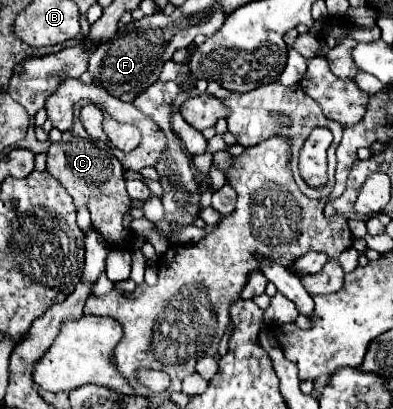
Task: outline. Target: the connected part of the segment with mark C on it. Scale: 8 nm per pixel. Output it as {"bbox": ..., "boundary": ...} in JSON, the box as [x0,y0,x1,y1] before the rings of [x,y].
{"bbox":[47,118,131,244],"boundary":[[[75,118],[73,122],[73,128],[69,132],[65,132],[61,136],[59,142],[51,144],[49,146],[49,152],[47,152],[47,170],[63,184],[63,188],[73,196],[73,202],[75,206],[87,206],[89,212],[91,212],[91,220],[95,224],[95,228],[101,232],[101,236],[109,242],[109,244],[121,244],[123,238],[125,238],[125,230],[123,230],[123,216],[125,212],[131,208],[131,198],[125,190],[125,180],[123,180],[123,166],[121,162],[117,160],[117,156],[109,150],[109,146],[101,140],[91,140],[89,134],[83,130],[79,118]]]}

